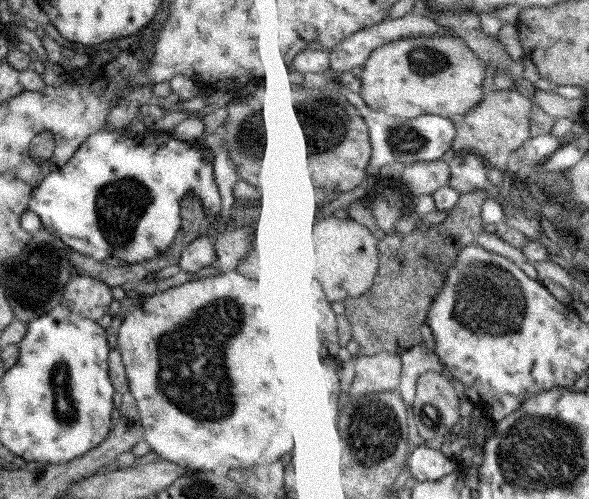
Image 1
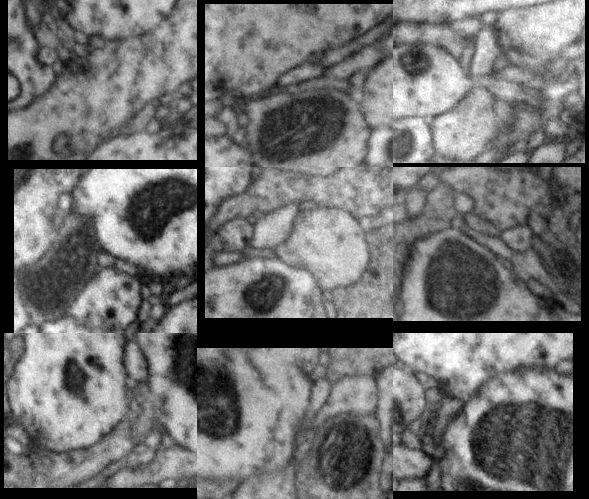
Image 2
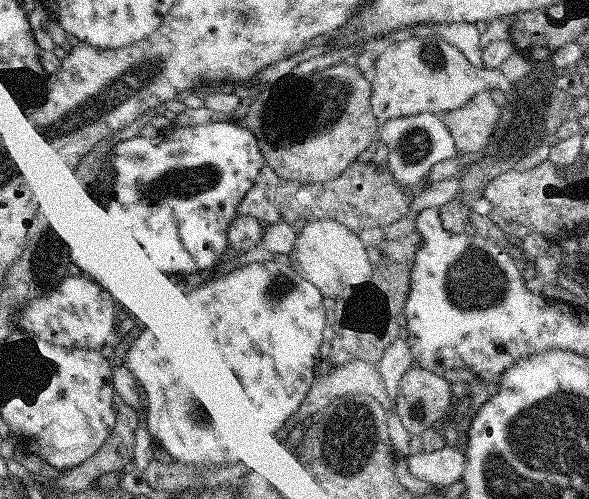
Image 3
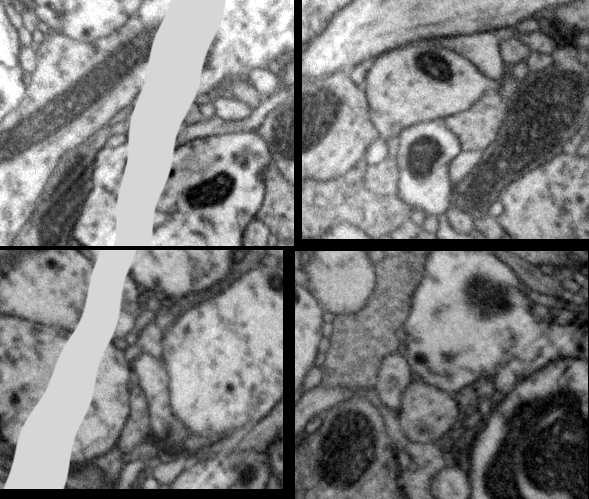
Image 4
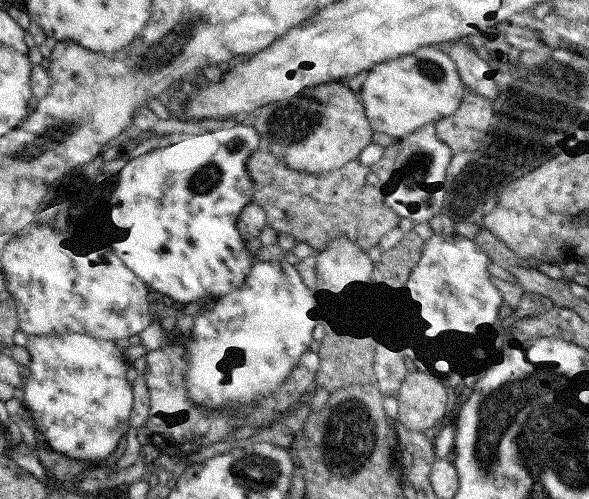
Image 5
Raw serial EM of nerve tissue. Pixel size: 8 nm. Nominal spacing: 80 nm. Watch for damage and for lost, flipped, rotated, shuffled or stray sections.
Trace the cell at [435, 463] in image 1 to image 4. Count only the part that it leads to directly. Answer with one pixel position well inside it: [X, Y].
[452, 487]

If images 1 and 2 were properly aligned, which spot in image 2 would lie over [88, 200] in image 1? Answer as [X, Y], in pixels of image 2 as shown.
[119, 201]

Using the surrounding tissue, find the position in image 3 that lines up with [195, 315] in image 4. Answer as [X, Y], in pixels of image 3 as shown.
[203, 306]

